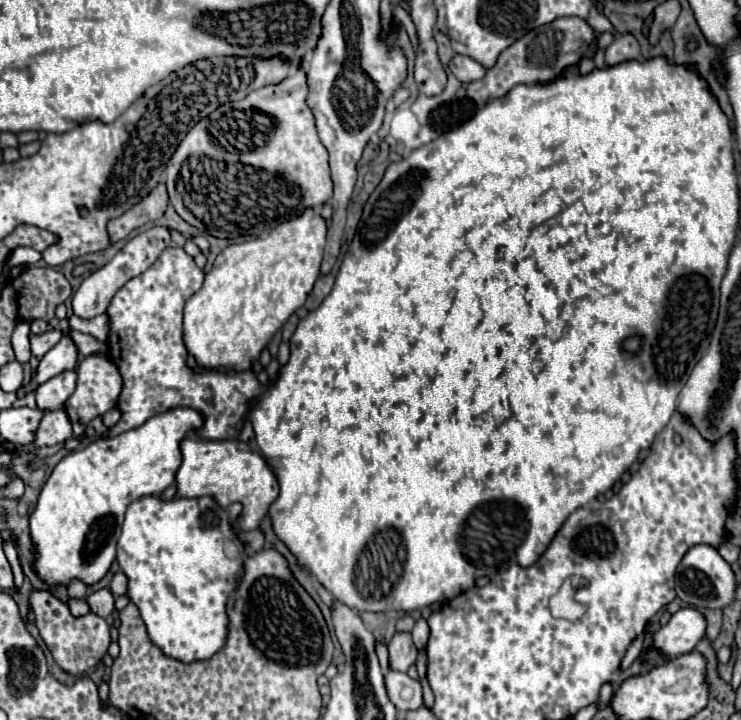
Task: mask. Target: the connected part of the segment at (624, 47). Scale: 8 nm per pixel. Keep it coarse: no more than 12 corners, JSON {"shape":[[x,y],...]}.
{"shape":[[616,35],[606,49],[606,65],[642,59],[632,35]]}

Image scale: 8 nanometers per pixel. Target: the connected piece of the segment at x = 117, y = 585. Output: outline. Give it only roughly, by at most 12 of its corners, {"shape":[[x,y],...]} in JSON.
{"shape":[[120,571],[110,583],[110,591],[118,597],[128,591],[128,577]]}

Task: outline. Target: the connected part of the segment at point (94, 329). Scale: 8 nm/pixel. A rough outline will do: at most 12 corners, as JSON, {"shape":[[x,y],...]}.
{"shape":[[72,315],[70,327],[106,341],[108,317],[98,315],[92,321]]}

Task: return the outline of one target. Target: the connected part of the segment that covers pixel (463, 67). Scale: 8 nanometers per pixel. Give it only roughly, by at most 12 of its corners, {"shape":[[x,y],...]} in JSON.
{"shape":[[456,55],[448,69],[464,85],[478,81],[486,69],[474,61]]}

